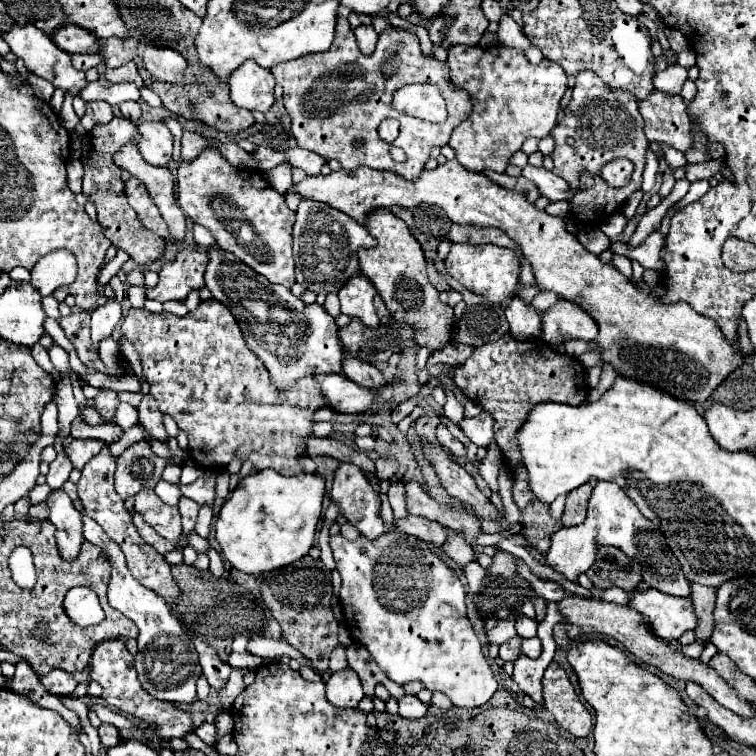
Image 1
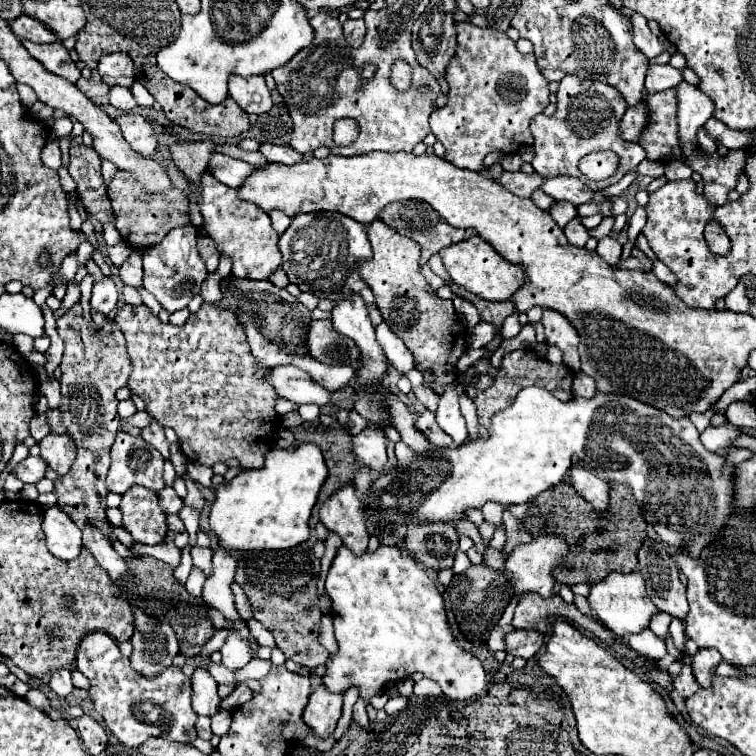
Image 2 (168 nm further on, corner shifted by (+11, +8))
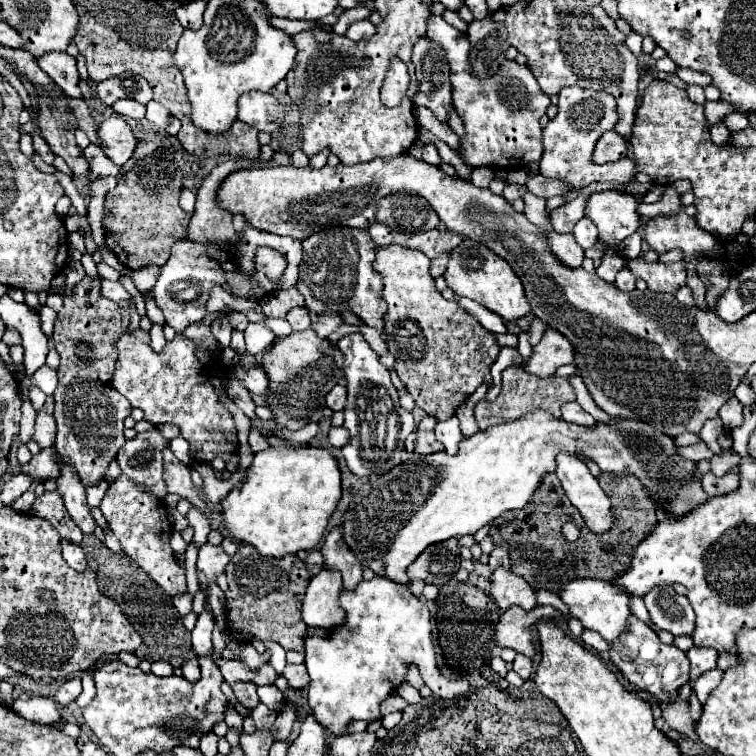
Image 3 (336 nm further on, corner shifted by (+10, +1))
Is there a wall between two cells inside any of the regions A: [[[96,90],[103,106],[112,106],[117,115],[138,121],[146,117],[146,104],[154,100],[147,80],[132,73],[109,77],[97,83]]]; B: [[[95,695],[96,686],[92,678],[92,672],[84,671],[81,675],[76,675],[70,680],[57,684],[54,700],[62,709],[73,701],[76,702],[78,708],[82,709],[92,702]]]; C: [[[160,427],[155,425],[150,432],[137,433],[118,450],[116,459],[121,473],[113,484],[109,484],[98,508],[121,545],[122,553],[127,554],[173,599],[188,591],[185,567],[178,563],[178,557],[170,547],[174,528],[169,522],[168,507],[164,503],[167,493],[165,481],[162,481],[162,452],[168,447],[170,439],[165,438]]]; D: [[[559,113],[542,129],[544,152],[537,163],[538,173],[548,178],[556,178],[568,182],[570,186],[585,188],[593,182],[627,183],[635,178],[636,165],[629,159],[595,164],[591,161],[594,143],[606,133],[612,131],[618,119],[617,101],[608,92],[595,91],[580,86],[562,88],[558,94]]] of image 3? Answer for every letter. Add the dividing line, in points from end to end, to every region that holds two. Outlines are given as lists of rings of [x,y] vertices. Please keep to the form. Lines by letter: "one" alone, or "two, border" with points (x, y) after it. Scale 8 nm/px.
A: two, border (110, 105), (124, 97), (134, 99), (145, 105)
B: two, border (81, 675), (81, 691), (74, 700)
C: two, border (121, 473), (125, 473), (139, 481), (154, 495), (163, 500)
D: one

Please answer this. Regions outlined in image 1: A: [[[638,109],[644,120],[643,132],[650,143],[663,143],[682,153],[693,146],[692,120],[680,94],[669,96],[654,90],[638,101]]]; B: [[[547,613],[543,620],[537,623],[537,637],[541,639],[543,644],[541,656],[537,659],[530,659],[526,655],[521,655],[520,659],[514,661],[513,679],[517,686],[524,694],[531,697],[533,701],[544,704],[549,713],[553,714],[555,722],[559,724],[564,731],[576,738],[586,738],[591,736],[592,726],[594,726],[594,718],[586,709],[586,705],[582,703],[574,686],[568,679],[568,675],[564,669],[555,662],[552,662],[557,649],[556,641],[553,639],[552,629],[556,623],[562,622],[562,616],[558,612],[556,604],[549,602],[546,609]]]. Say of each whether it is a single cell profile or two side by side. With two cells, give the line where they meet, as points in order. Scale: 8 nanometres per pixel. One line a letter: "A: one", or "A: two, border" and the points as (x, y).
A: one
B: two, border (552, 662), (542, 675), (541, 696), (543, 703)

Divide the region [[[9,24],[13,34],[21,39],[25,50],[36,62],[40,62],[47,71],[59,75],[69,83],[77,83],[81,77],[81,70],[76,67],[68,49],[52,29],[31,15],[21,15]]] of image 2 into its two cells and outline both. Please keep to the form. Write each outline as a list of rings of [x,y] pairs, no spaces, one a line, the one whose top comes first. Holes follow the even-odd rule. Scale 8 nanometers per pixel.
[[[21,15],[19,19],[9,22],[13,34],[18,39],[28,39],[32,43],[54,43],[59,42],[56,33],[52,29],[41,23],[40,20],[31,17],[31,15]]]
[[[28,39],[21,40],[25,50],[40,62],[47,71],[59,75],[69,83],[75,84],[81,77],[80,69],[70,58],[70,53],[61,41],[54,43],[32,43]]]

